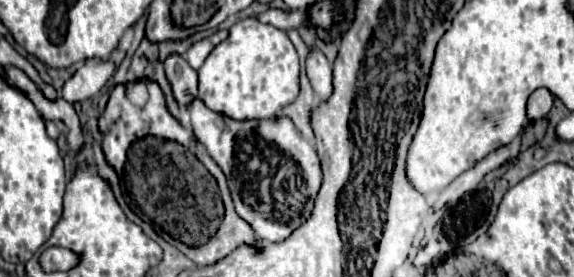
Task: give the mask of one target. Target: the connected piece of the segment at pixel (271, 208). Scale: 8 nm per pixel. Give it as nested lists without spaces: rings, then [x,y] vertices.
[[[194,100],[190,106],[194,136],[206,146],[208,154],[216,160],[228,180],[228,188],[234,198],[236,212],[252,226],[256,236],[264,242],[286,240],[302,222],[306,222],[314,210],[318,190],[322,186],[322,168],[314,146],[310,146],[294,128],[292,120],[278,116],[272,120],[250,120],[236,122],[204,106],[202,100]]]

